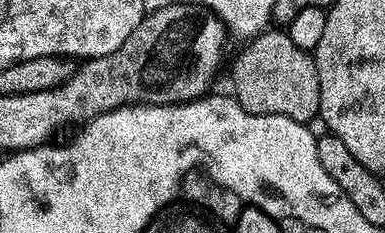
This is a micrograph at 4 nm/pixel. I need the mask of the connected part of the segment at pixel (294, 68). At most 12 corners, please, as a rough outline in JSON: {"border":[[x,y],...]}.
{"border":[[282,29],[246,43],[231,72],[250,114],[319,113],[315,59]]}

